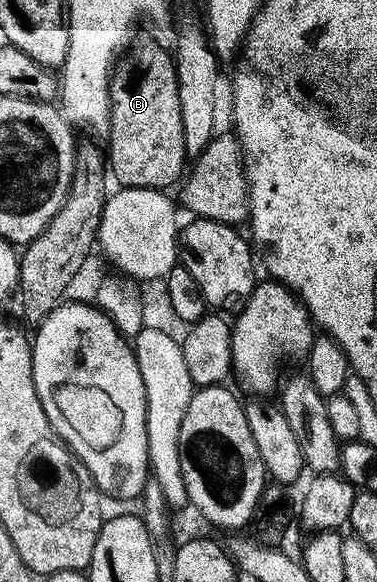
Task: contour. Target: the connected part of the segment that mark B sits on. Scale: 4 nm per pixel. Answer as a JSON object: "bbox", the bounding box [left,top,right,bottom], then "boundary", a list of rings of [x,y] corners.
{"bbox":[109,42,189,191],"boundary":[[[147,42],[127,63],[120,65],[118,69],[111,75],[111,129],[109,131],[109,139],[111,138],[111,154],[109,150],[109,174],[110,177],[119,181],[118,185],[123,188],[132,190],[162,190],[166,191],[167,186],[171,186],[179,177],[182,179],[185,174],[185,167],[188,165],[189,159],[187,149],[185,148],[185,132],[181,128],[181,96],[179,95],[179,81],[175,75],[175,64],[170,53],[167,54],[159,46]]]}

